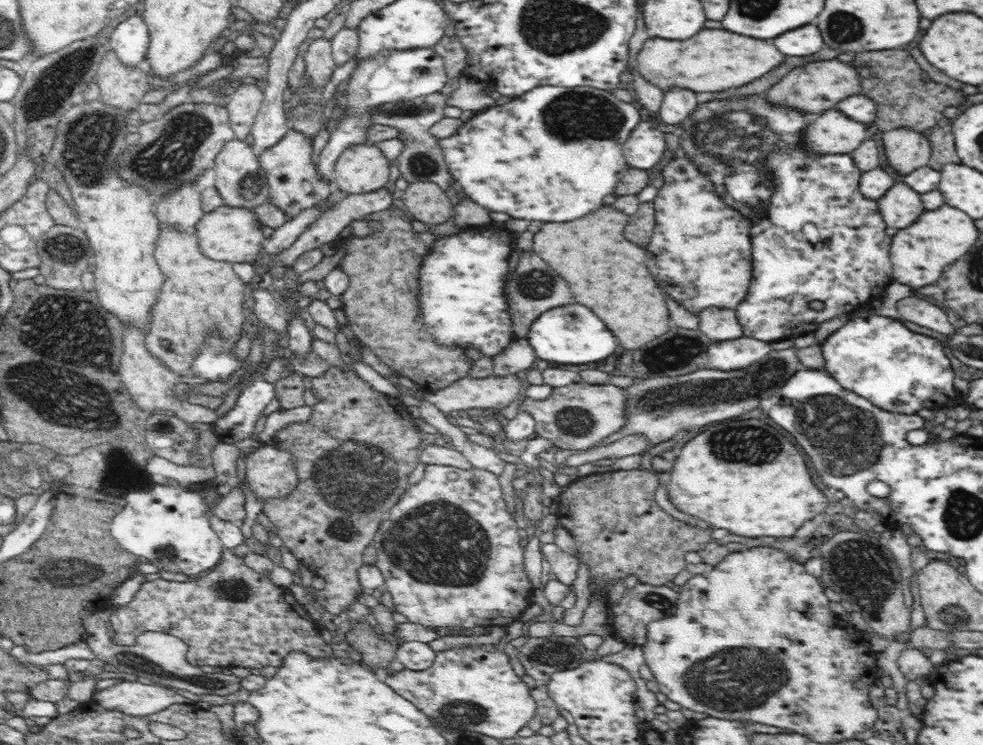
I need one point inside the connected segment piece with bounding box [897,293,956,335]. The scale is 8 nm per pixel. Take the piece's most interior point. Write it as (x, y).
(914, 309)

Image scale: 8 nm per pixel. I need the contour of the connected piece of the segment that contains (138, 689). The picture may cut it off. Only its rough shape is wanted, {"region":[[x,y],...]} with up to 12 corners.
{"region":[[121,681],[94,693],[104,708],[148,716],[186,701],[172,688]]}

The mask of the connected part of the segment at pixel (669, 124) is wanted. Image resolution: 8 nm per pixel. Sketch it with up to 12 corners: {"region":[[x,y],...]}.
{"region":[[663,91],[659,108],[664,128],[679,124],[698,106],[696,92]]}

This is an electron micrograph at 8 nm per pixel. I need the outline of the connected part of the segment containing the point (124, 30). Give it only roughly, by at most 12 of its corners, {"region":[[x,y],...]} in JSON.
{"region":[[129,14],[109,44],[122,63],[142,66],[150,44],[147,24]]}

